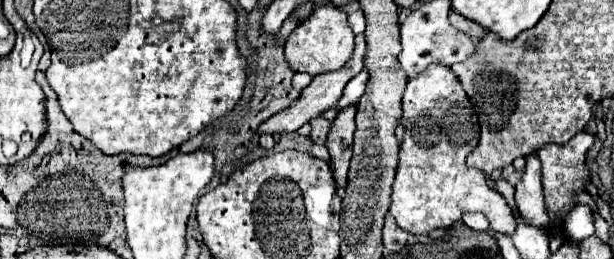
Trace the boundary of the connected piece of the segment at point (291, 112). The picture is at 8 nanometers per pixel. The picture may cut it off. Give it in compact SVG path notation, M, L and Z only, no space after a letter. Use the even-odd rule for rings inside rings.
M360 34L360 36L356 36L354 56L352 56L352 60L350 60L346 66L342 66L342 68L336 70L336 72L326 72L326 74L314 76L314 80L310 82L310 86L304 88L302 96L300 96L290 108L274 114L270 120L266 120L264 124L260 124L258 130L256 130L256 134L262 136L262 134L288 134L288 132L296 132L300 126L304 126L304 124L310 122L312 118L320 116L324 110L334 108L334 104L340 100L340 94L342 94L346 82L348 82L350 78L354 78L354 76L364 68L364 56L366 56L366 40L364 40L364 36Z

